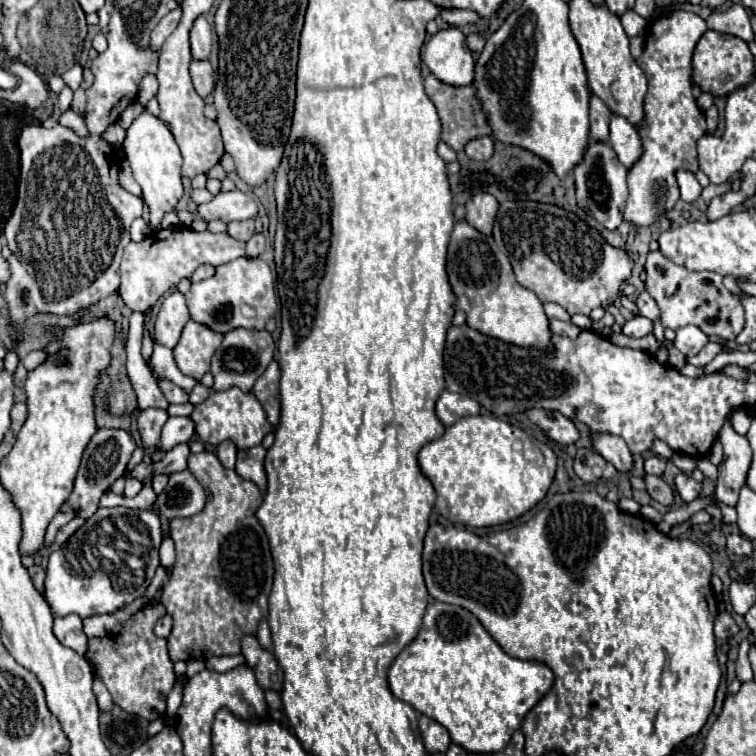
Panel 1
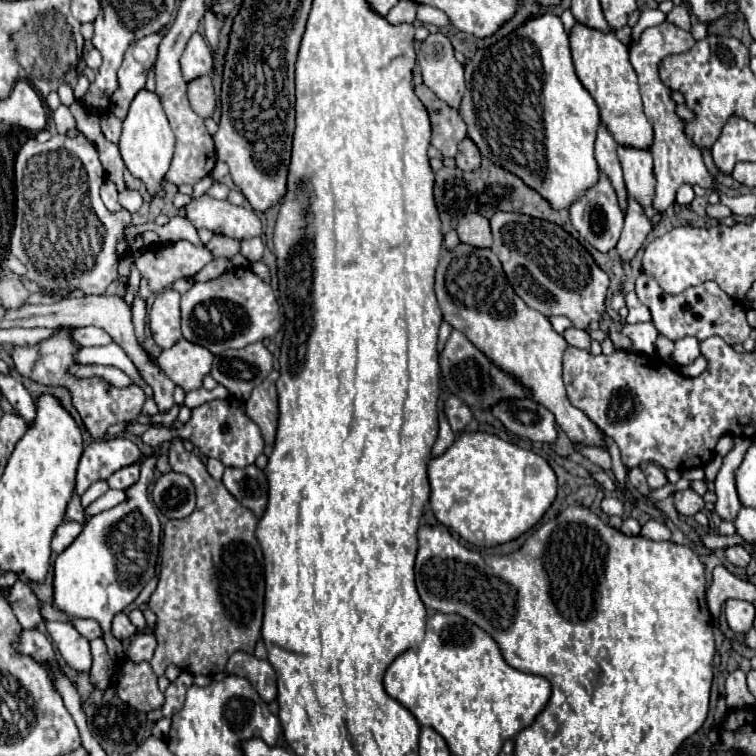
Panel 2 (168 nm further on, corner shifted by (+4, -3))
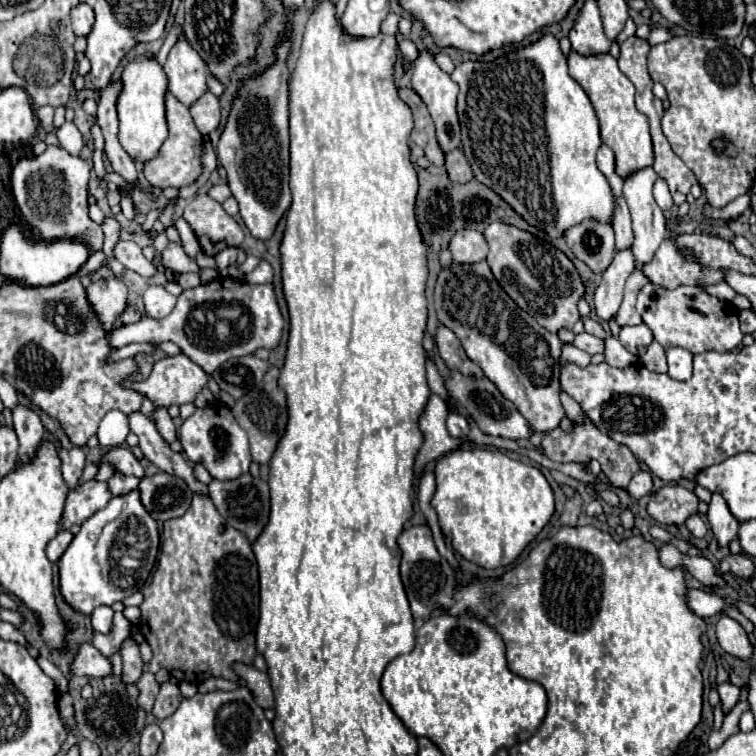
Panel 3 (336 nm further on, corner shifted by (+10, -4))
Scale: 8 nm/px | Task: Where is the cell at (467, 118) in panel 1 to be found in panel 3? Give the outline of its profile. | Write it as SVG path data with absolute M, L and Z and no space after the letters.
M400 88L398 96L400 96L400 100L404 100L408 104L408 108L412 110L412 116L414 116L414 130L410 134L410 140L424 150L424 156L428 158L430 164L444 166L444 152L438 146L434 122L428 114L424 102L412 88Z

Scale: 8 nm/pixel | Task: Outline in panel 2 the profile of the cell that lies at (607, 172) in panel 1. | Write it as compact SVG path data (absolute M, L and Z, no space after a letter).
M600 173L598 183L594 187L590 187L590 191L586 191L586 195L582 195L582 199L578 199L570 205L570 219L572 219L572 225L576 227L576 231L598 251L606 253L612 247L616 247L620 231L622 231L622 223L624 223L624 213L618 207L618 195L616 195L610 179L606 179L606 173Z

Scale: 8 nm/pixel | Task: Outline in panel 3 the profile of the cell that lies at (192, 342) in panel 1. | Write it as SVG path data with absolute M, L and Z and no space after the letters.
M178 354L174 358L162 358L154 364L148 380L134 384L134 390L146 394L146 398L156 408L170 408L172 404L194 402L198 392L206 386L208 374L188 360L188 356Z

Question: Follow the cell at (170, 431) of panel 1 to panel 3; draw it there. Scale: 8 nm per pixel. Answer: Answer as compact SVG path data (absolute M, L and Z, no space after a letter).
M134 490L126 496L114 496L106 508L96 512L92 518L88 518L80 526L80 532L74 536L72 544L68 546L68 550L60 558L60 562L58 562L58 566L60 566L60 592L62 592L64 600L74 610L80 610L82 614L92 614L92 610L100 604L122 602L124 598L142 590L142 586L146 584L146 580L156 564L158 550L160 550L158 524L142 506L138 490Z

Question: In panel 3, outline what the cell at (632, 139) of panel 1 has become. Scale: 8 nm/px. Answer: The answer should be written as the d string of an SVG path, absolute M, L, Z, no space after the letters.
M644 168L638 170L636 174L632 174L630 178L624 180L624 198L628 202L630 214L632 214L632 228L634 228L634 244L632 244L632 254L638 266L644 266L648 262L652 262L652 256L656 254L656 248L662 244L662 240L666 238L666 218L662 214L662 210L658 208L654 196L652 196L652 186L656 182L658 174L654 172L654 168Z

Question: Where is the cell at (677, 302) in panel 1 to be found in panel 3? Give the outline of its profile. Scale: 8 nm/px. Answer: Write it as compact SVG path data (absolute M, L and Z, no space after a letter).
M646 284L638 292L636 310L642 316L644 324L652 330L654 340L658 340L664 348L680 346L690 350L692 354L708 350L728 352L738 348L742 342L736 306L732 302L724 302L706 294L698 286L680 286L674 290L666 290L656 284Z

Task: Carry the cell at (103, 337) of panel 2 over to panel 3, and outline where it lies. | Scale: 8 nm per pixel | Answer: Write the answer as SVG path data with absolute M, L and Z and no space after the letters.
M218 278L206 286L184 290L178 296L176 308L164 320L142 318L136 324L116 328L110 334L114 348L122 348L130 342L148 342L160 346L162 342L174 342L194 364L212 374L224 360L236 356L254 354L258 348L276 348L282 340L284 318L278 308L278 300L272 284L248 284L232 278Z

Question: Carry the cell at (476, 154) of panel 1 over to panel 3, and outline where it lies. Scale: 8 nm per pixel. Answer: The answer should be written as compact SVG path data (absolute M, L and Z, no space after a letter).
M452 150L448 156L446 156L446 170L448 170L448 176L452 182L456 184L466 184L474 178L462 150Z

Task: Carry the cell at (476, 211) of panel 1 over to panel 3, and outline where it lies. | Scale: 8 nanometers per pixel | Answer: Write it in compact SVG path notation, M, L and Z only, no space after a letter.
M460 230L450 240L450 252L458 264L476 264L486 258L488 244L478 230Z

